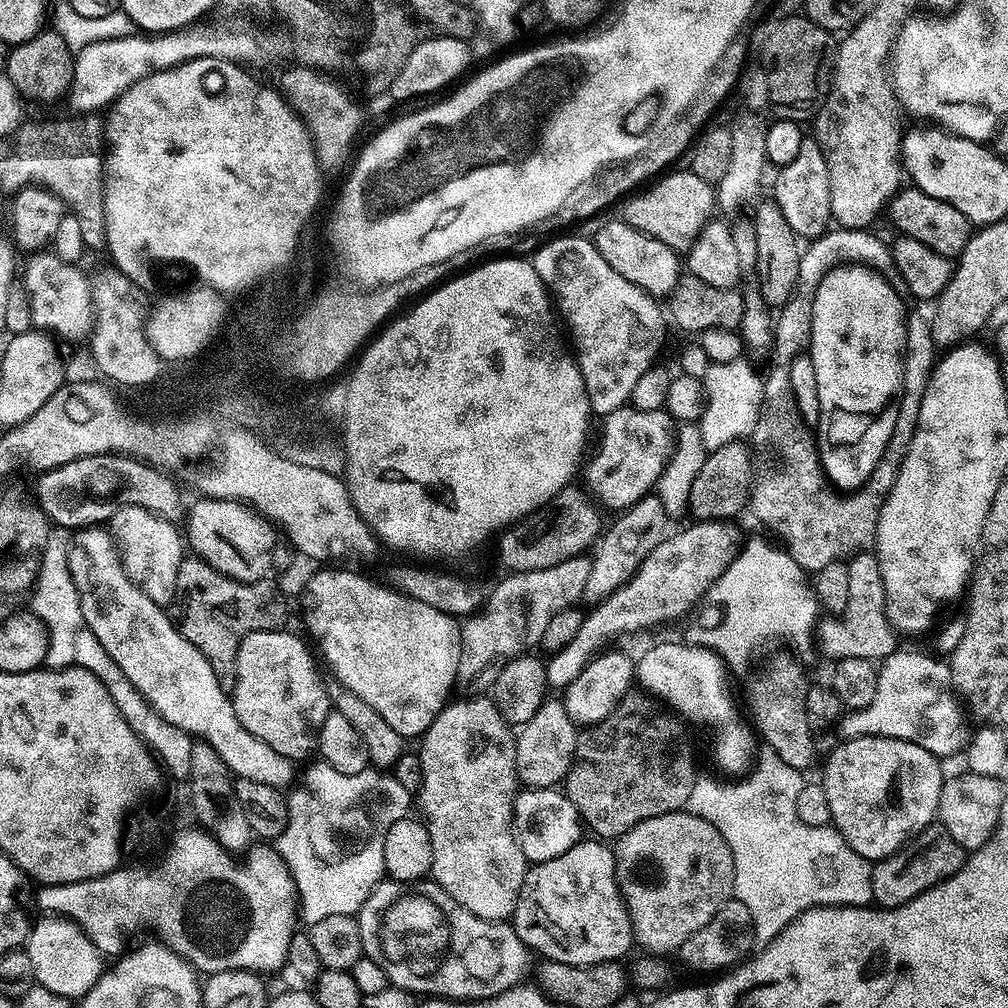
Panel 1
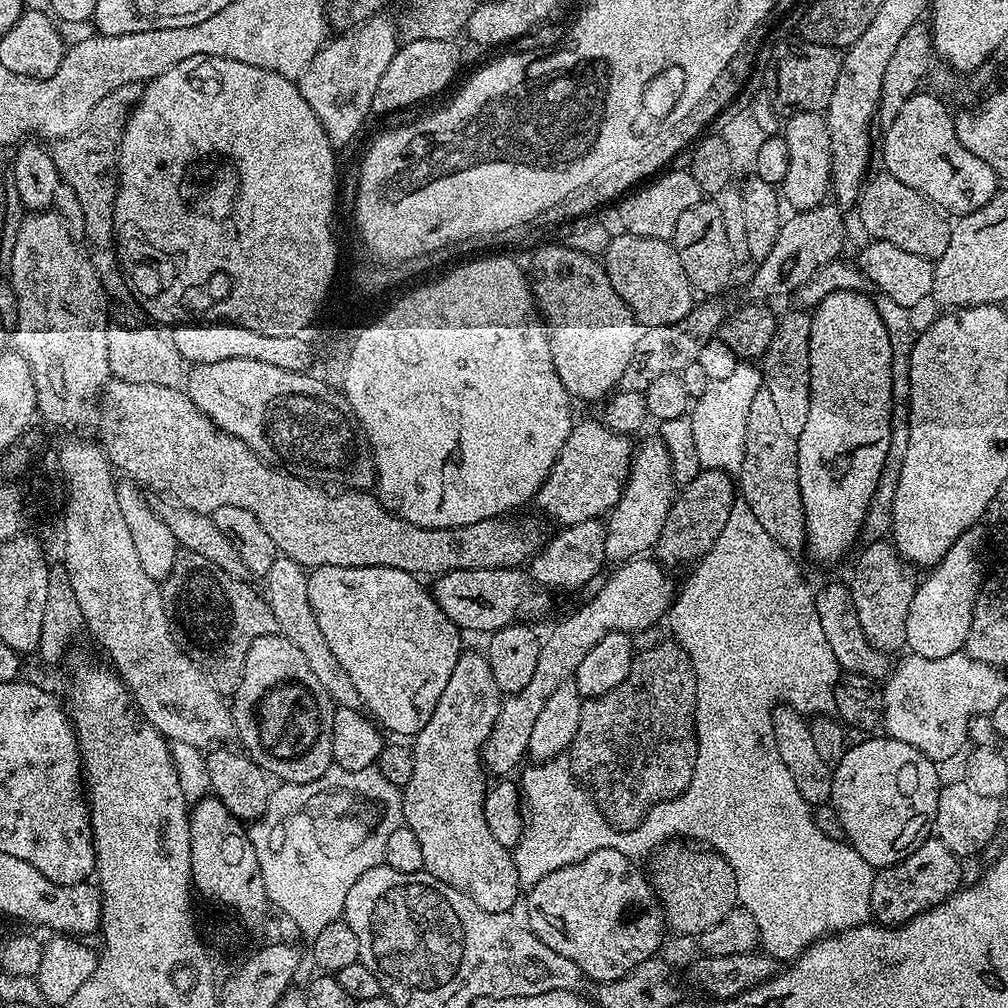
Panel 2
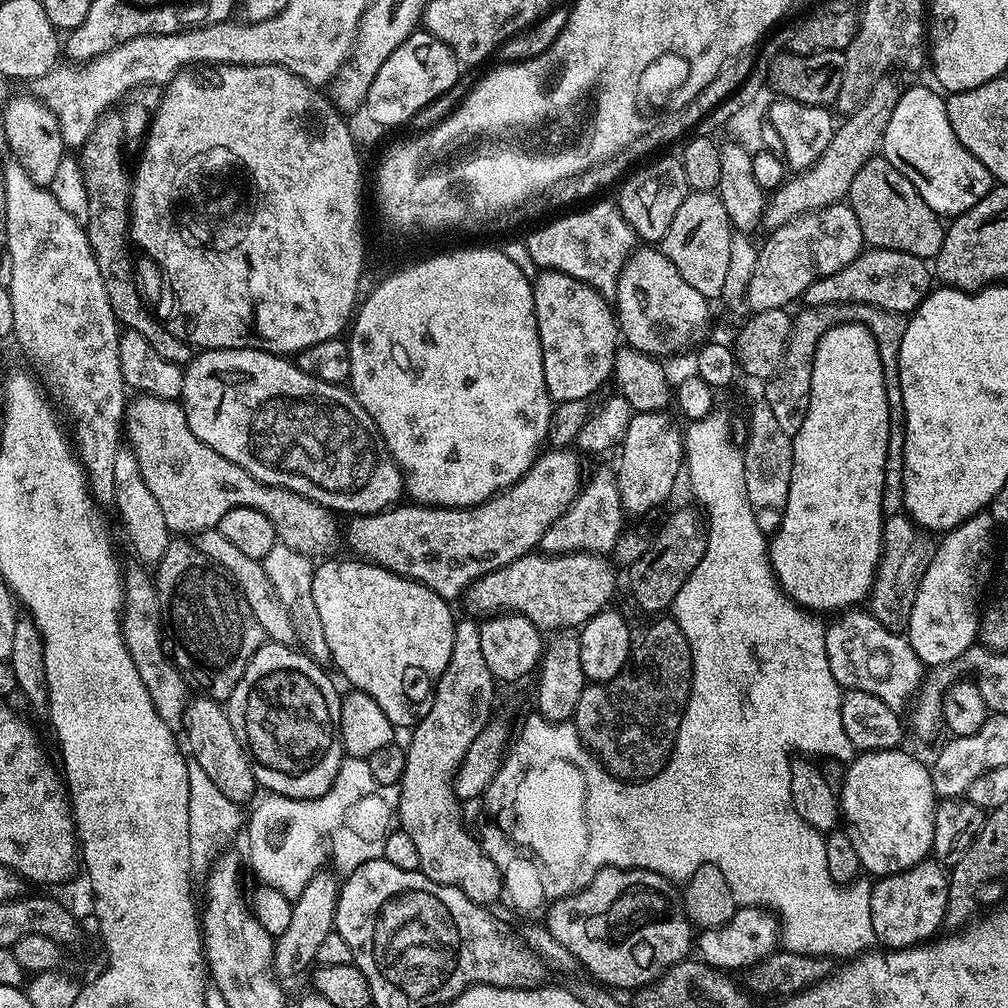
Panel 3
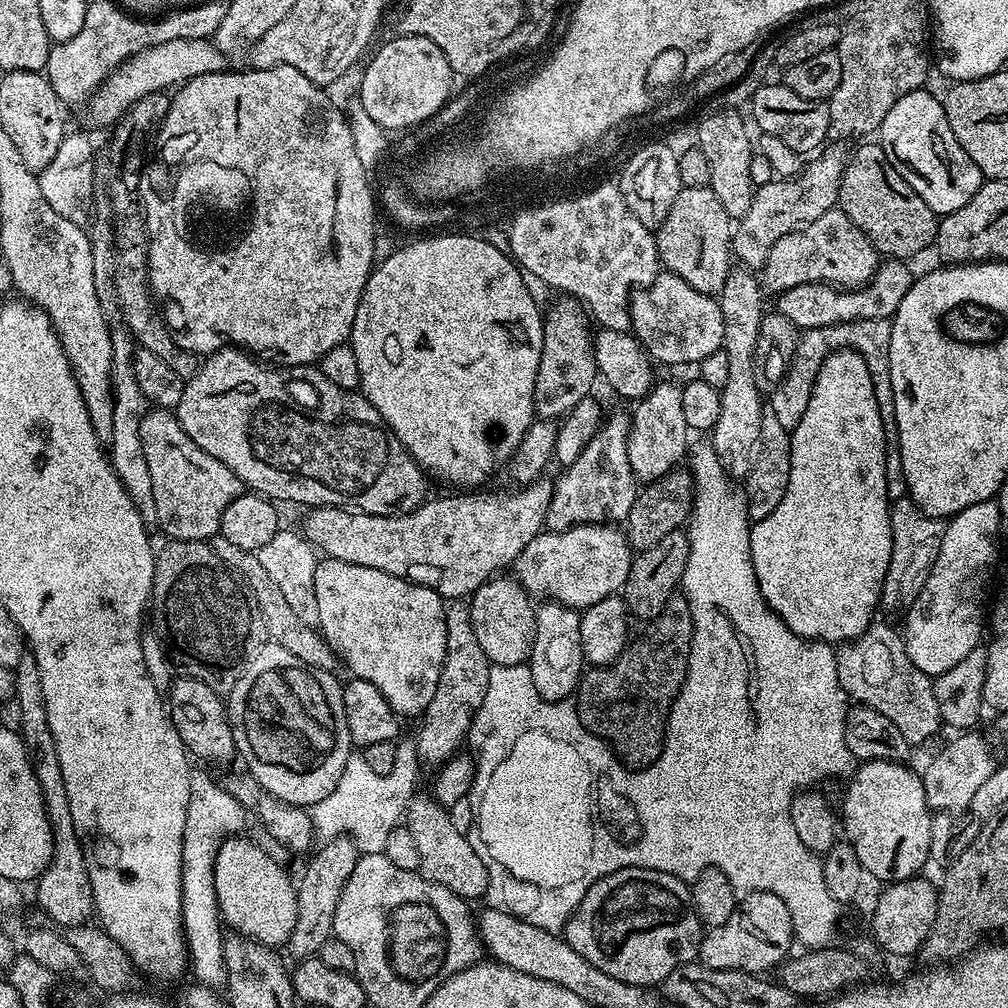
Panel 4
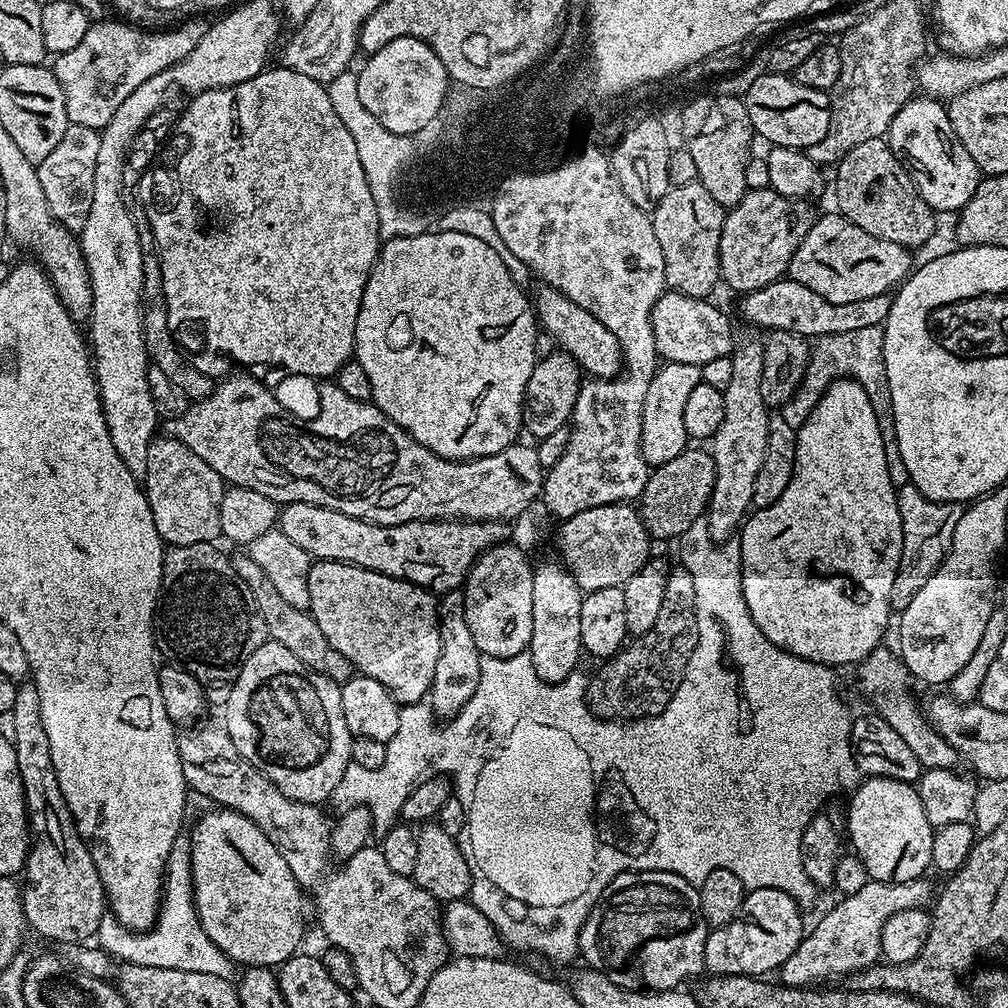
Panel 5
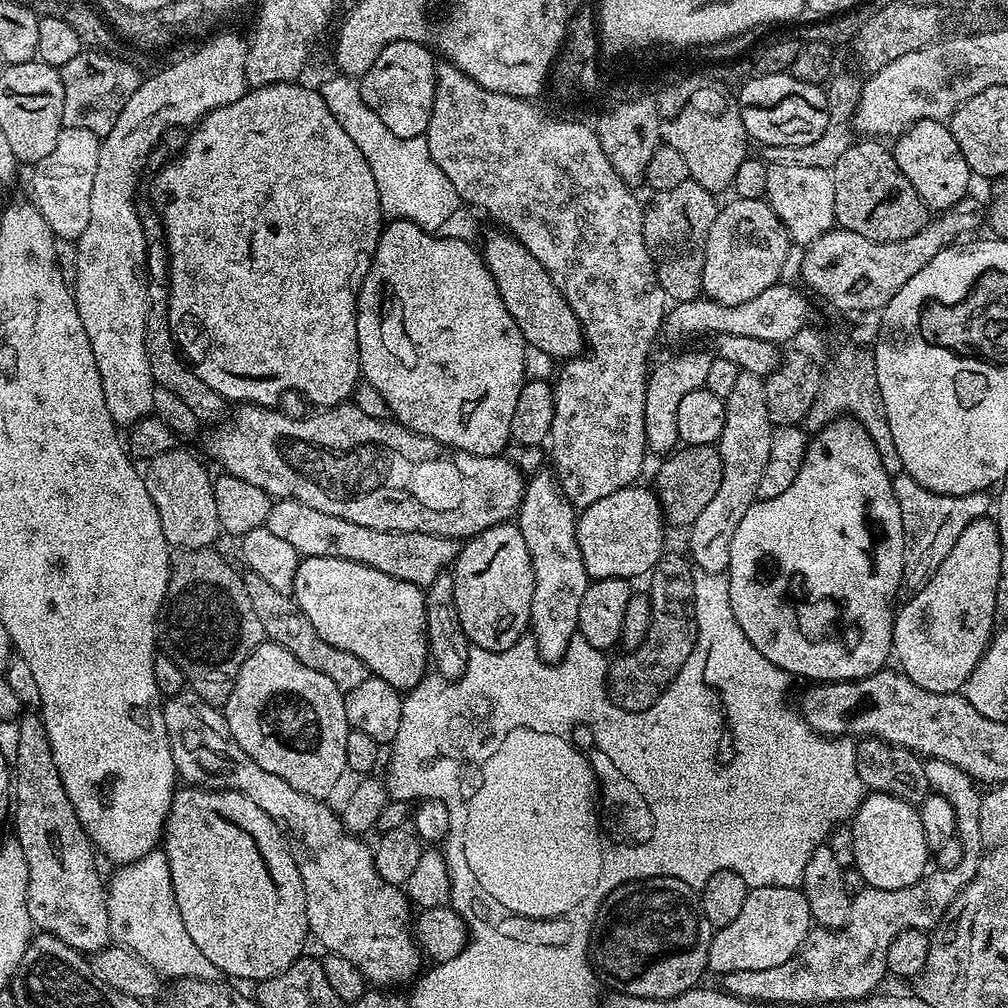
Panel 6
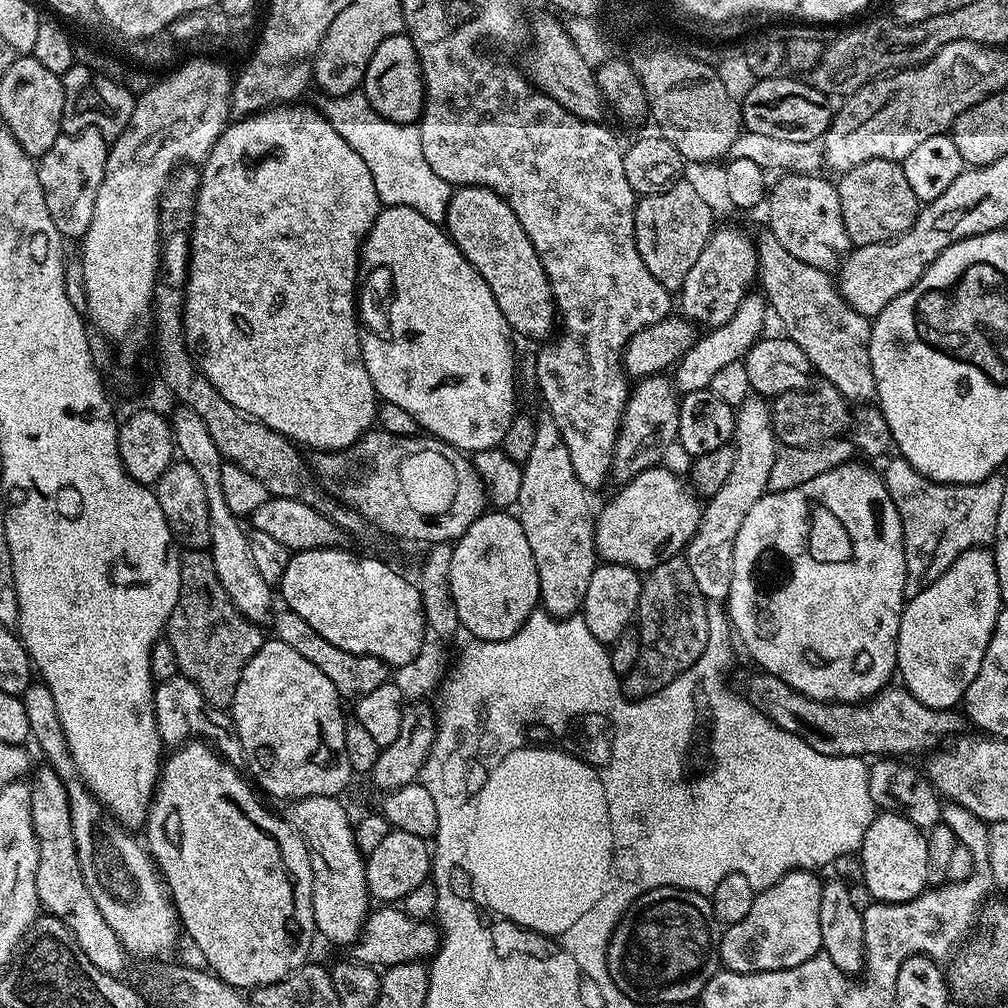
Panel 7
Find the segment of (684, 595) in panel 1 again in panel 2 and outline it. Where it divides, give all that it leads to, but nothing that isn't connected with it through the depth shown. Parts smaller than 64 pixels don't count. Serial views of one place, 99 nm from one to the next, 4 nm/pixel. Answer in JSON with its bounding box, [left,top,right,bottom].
[482,558,674,777]

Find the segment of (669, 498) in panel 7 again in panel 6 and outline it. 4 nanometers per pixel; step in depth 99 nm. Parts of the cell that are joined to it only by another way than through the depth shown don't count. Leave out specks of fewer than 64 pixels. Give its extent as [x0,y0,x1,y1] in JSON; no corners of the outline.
[576,486,666,582]

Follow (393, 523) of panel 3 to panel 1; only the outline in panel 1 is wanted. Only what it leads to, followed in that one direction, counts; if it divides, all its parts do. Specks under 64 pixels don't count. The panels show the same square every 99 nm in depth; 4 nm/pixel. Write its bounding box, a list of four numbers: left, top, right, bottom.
[582,406,674,510]

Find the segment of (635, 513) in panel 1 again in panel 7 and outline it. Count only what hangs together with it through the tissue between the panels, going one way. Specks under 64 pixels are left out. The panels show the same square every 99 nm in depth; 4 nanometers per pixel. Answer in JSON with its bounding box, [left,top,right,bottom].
[674,294,770,393]

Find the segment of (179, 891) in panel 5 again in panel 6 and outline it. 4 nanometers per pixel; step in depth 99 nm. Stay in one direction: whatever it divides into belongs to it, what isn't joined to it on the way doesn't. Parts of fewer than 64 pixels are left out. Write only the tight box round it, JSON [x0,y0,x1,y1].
[106,851,221,980]

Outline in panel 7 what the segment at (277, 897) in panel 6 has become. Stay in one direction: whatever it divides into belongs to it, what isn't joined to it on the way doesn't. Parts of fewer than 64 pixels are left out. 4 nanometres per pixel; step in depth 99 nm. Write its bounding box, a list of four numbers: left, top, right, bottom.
[146,738,317,990]

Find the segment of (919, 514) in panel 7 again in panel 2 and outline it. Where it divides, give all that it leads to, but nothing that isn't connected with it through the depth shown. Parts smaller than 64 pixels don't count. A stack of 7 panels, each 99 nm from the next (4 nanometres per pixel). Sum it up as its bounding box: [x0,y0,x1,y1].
[850,539,917,654]

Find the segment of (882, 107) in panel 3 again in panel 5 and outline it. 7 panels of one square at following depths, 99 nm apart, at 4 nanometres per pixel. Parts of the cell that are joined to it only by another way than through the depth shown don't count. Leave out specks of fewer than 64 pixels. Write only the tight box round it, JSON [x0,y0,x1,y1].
[720,187,810,294]

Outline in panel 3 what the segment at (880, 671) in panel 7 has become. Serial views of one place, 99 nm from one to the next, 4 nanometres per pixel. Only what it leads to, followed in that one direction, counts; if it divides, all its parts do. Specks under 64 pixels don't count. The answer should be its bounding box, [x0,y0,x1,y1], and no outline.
[770,324,890,614]

